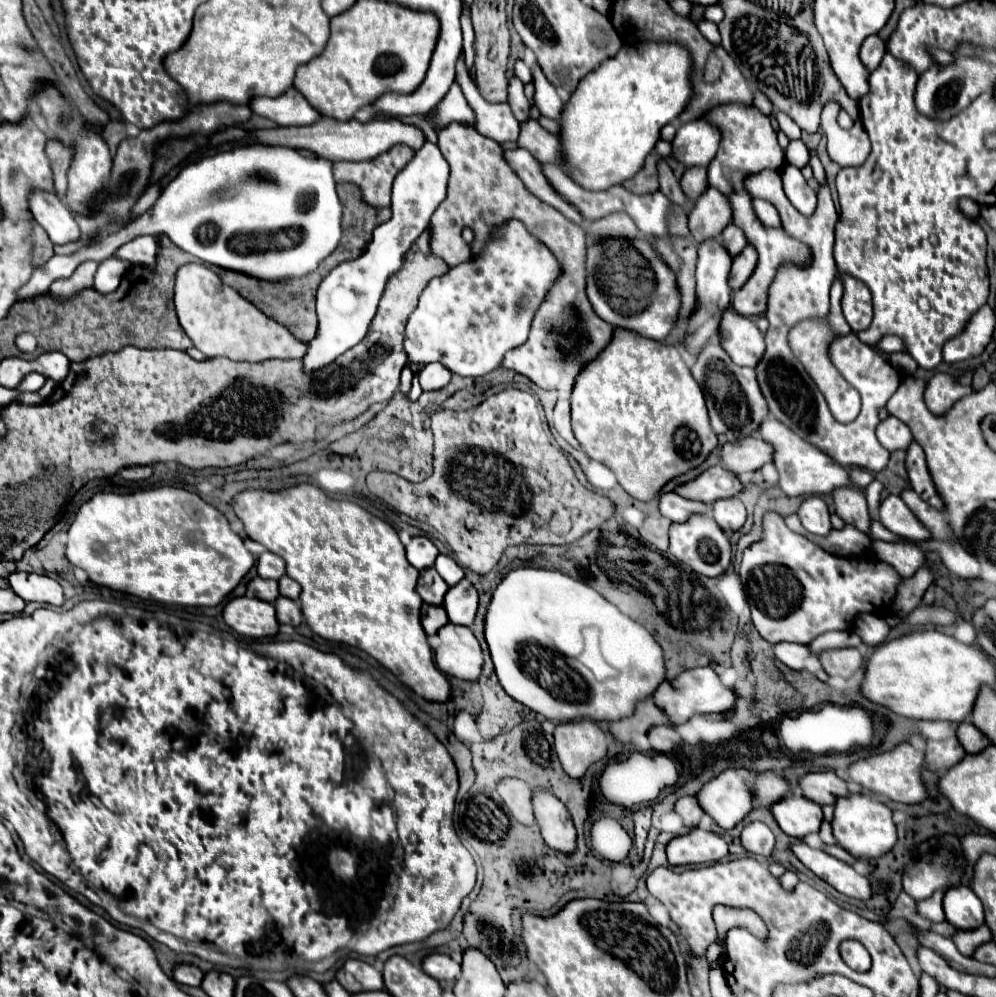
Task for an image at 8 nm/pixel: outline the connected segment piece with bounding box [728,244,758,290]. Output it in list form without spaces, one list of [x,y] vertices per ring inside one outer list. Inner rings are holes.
[[[750,244],[734,258],[732,270],[730,270],[730,280],[728,280],[728,284],[730,284],[732,290],[740,290],[740,288],[746,284],[746,280],[748,280],[750,274],[754,272],[756,260],[758,260],[756,250],[754,250],[754,246],[750,246]]]

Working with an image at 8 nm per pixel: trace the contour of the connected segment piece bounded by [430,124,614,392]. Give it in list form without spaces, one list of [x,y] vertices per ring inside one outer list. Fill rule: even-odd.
[[[458,124],[444,128],[438,132],[438,148],[442,150],[444,158],[450,164],[450,182],[448,182],[448,196],[438,206],[432,216],[432,252],[440,256],[448,266],[458,266],[464,260],[463,228],[470,228],[474,232],[472,254],[481,252],[481,245],[486,246],[492,236],[492,230],[506,224],[508,220],[520,220],[526,230],[536,236],[560,262],[560,276],[548,290],[544,302],[534,314],[530,336],[524,346],[510,350],[504,360],[502,368],[514,370],[524,374],[534,384],[544,390],[562,390],[572,392],[576,376],[582,368],[592,362],[612,340],[614,328],[604,322],[592,308],[586,296],[586,234],[574,222],[568,222],[556,208],[548,206],[540,198],[536,198],[518,174],[508,166],[504,158],[504,148],[478,134],[476,130],[466,130]]]

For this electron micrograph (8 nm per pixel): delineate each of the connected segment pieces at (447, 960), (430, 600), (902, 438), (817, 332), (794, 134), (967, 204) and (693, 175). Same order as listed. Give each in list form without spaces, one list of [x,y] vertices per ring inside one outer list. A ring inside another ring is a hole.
[[[432,954],[432,956],[426,956],[424,958],[424,964],[422,964],[424,972],[430,974],[432,978],[436,980],[454,980],[458,974],[460,974],[460,964],[456,964],[450,956],[446,954]]]
[[[424,568],[424,570],[420,570],[416,592],[420,594],[420,598],[426,604],[440,606],[442,600],[444,600],[444,594],[448,592],[448,588],[450,586],[440,578],[440,574],[436,572],[436,568]]]
[[[888,416],[878,424],[876,436],[886,450],[906,450],[912,442],[912,434],[906,428],[906,424],[894,416]]]
[[[836,280],[832,284],[832,290],[830,290],[830,312],[824,320],[819,319],[805,320],[799,322],[788,334],[788,344],[790,344],[790,350],[794,352],[794,356],[802,362],[804,370],[810,374],[810,378],[816,382],[816,386],[820,388],[820,392],[824,394],[834,418],[838,422],[852,422],[856,418],[856,414],[860,412],[860,396],[856,394],[856,390],[840,376],[840,372],[832,366],[830,358],[828,358],[828,348],[835,336],[844,336],[850,333],[850,326],[844,316],[842,316],[842,308],[840,308],[840,300],[842,300],[844,287],[840,280]]]
[[[778,112],[778,114],[776,114],[776,120],[778,120],[778,124],[780,124],[780,130],[788,136],[788,140],[798,140],[798,138],[800,138],[802,132],[800,132],[798,124],[796,124],[790,116]]]
[[[964,198],[964,200],[960,200],[960,208],[962,208],[962,212],[968,216],[968,218],[978,218],[980,216],[980,206],[974,202],[974,200],[968,200],[968,198]]]
[[[692,166],[686,168],[680,186],[684,190],[684,194],[688,196],[688,200],[696,202],[698,196],[708,188],[708,176],[706,176],[706,168],[704,166]]]

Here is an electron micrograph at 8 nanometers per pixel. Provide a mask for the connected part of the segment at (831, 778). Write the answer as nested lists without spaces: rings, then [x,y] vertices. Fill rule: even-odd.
[[[810,772],[798,780],[800,794],[820,806],[834,804],[836,798],[848,794],[848,786],[834,772]]]

